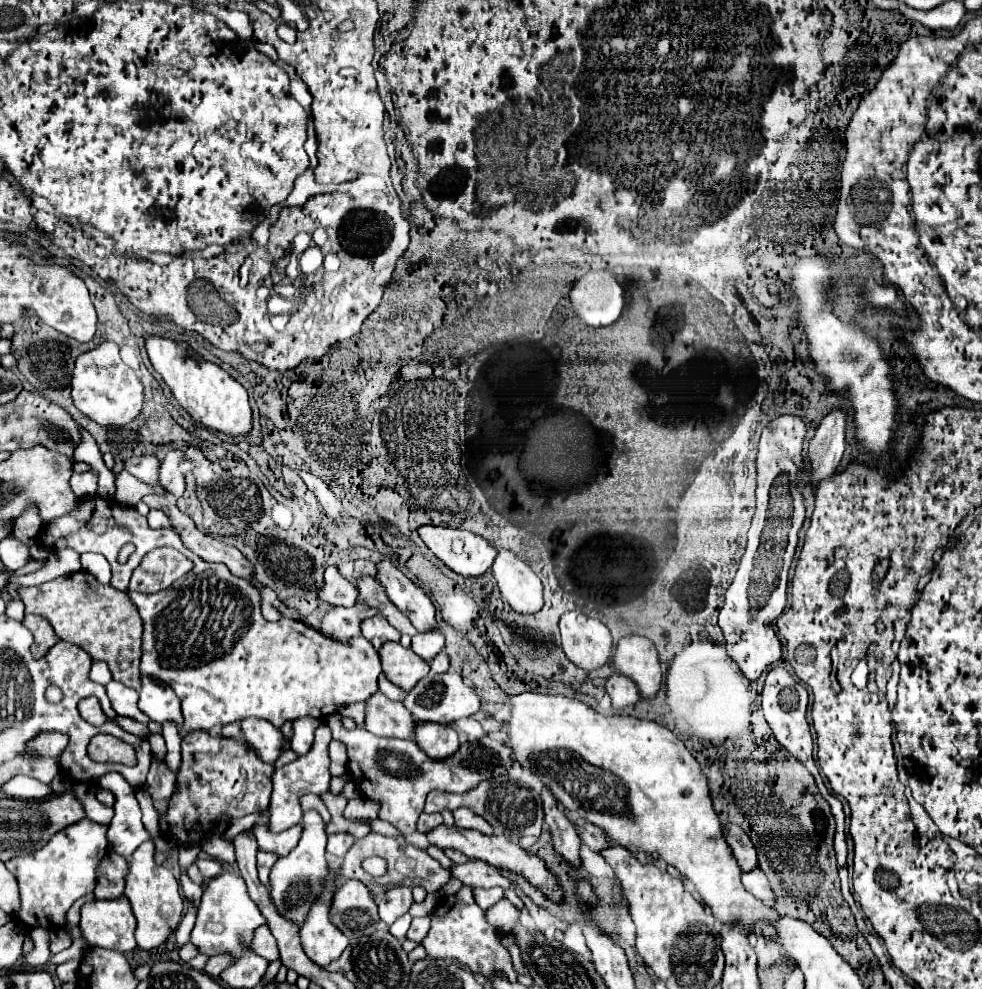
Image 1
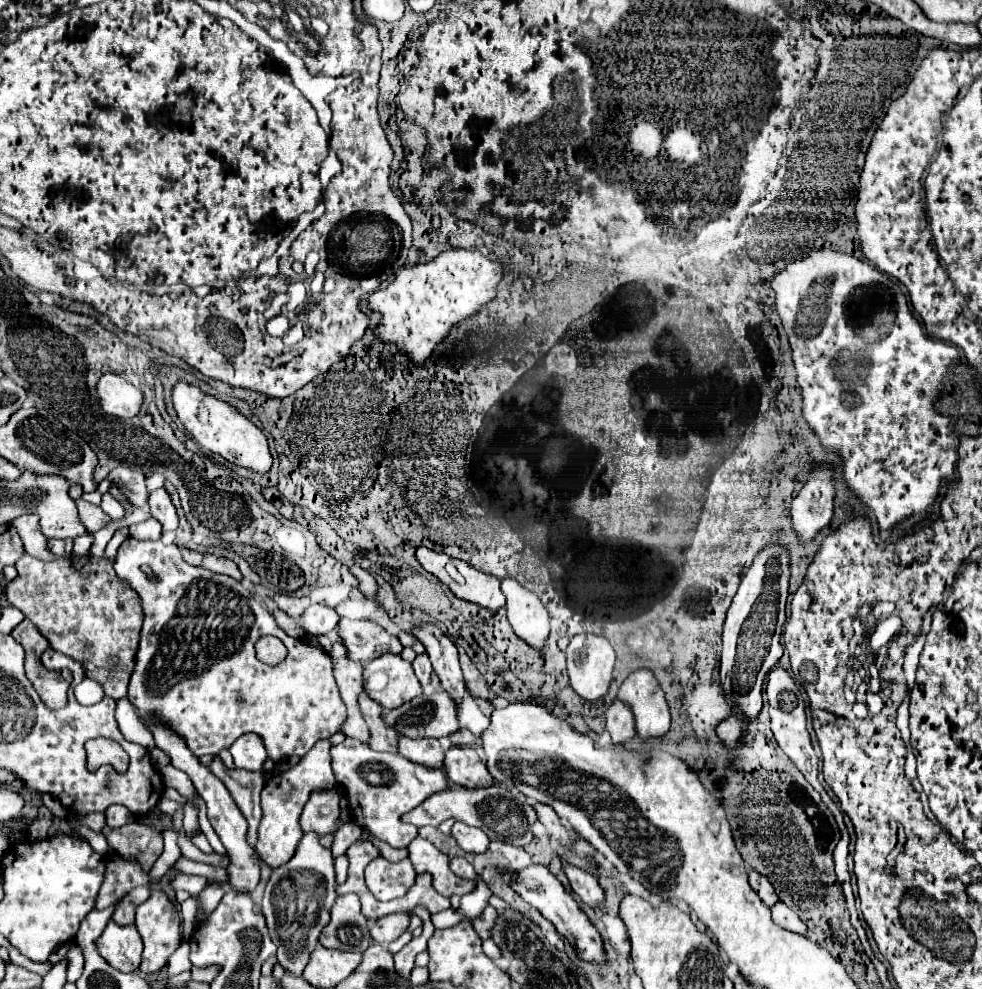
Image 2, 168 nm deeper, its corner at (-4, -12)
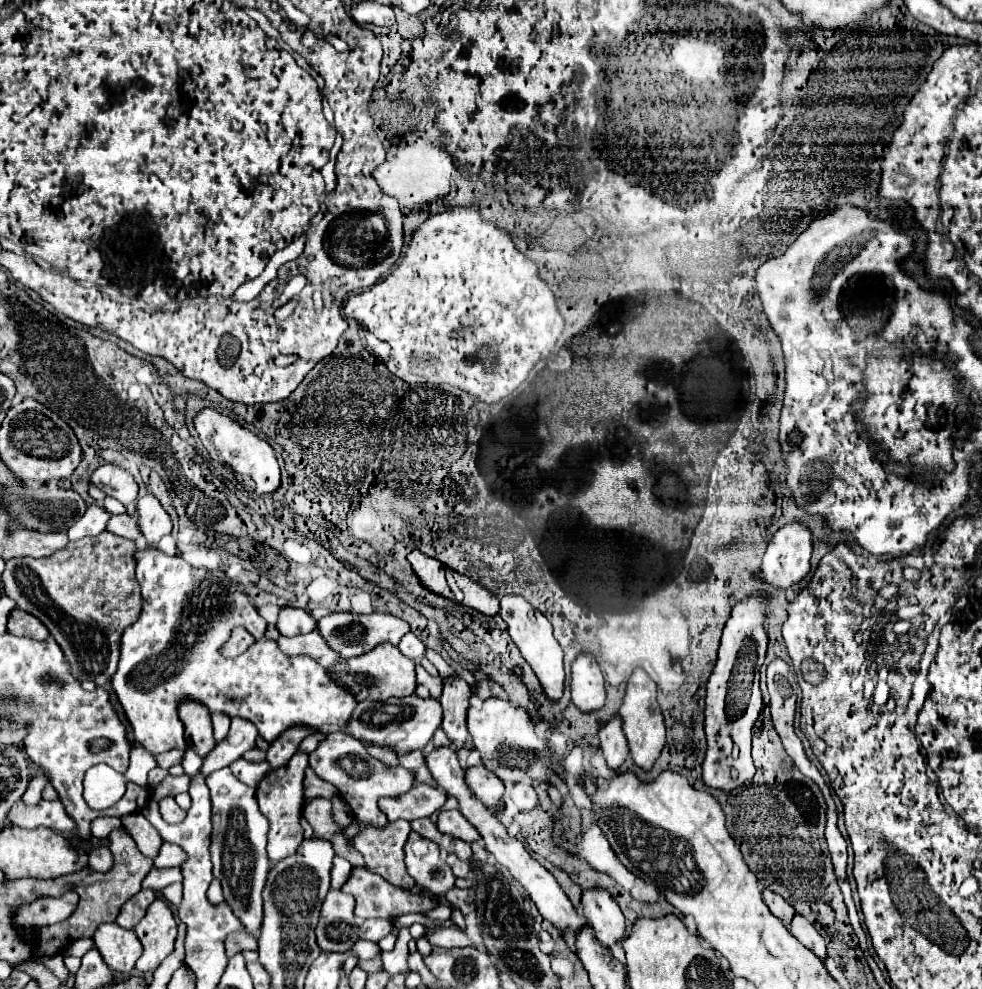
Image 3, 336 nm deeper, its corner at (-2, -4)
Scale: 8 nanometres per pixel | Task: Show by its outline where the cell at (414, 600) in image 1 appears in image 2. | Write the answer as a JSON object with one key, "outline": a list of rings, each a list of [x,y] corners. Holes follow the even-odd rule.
{"outline":[[[430,622],[416,624],[412,628],[412,634],[424,644],[434,672],[442,682],[442,688],[456,700],[456,704],[460,704],[460,698],[464,696],[464,680],[454,642],[436,624]]]}

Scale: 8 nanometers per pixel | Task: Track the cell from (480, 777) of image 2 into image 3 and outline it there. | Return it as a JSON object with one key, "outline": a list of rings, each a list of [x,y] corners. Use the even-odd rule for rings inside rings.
{"outline":[[[482,764],[466,770],[466,784],[476,794],[476,798],[486,804],[488,810],[496,814],[504,810],[504,784]]]}

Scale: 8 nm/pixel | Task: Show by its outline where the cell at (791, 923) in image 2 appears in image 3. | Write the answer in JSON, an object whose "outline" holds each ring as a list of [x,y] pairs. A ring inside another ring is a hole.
{"outline":[[[800,914],[794,916],[790,932],[800,940],[800,944],[804,944],[806,948],[810,948],[822,962],[826,962],[828,954],[826,954],[826,942],[824,938],[818,934],[818,930],[814,928],[814,924],[810,924],[806,918],[802,918]]]}

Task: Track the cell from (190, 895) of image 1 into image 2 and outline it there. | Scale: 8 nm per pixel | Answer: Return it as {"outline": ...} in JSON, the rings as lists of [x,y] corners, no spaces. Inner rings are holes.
{"outline":[[[214,886],[206,887],[199,895],[200,906],[206,914],[211,913],[219,904],[222,896],[230,890],[230,886]]]}

